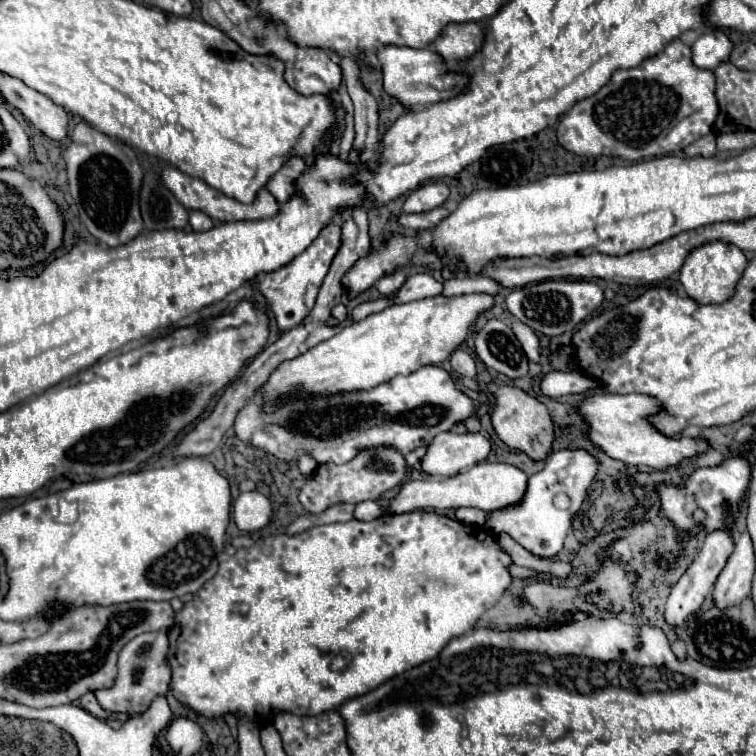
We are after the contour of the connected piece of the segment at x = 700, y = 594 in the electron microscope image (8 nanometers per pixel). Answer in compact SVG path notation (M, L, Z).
M716 529L716 531L706 533L698 557L686 569L686 573L680 577L680 581L672 587L672 593L666 601L666 613L664 615L666 615L666 621L670 625L684 625L686 619L702 607L704 597L714 589L714 583L716 583L720 571L724 569L732 551L734 551L734 529Z

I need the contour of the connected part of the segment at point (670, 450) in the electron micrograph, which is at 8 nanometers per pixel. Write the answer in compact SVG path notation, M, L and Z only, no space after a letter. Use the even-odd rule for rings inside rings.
M596 393L594 397L582 401L578 405L584 419L590 423L590 439L612 459L620 459L628 465L648 465L652 469L678 467L684 459L690 459L698 453L710 449L704 437L684 435L680 439L666 437L652 423L650 417L664 411L662 403L652 395L612 395L612 393Z

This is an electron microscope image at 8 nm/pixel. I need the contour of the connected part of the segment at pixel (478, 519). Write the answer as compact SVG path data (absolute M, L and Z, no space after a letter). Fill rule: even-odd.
M468 507L468 509L458 509L456 511L456 517L466 523L466 525L474 525L474 527L482 527L486 523L486 513L482 513L480 509L474 509L474 507Z

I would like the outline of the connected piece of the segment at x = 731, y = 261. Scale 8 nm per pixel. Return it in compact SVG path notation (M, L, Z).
M714 241L714 243L706 243L706 245L694 249L686 257L686 261L680 269L680 281L686 287L686 295L690 299L694 299L696 303L718 305L718 303L726 303L728 299L732 299L746 265L748 265L748 261L738 247Z

